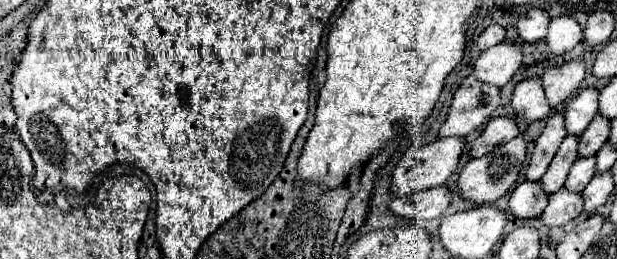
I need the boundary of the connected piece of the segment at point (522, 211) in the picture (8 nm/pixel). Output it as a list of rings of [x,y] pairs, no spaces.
[[[522,182],[516,186],[516,190],[510,196],[508,202],[508,212],[516,220],[530,220],[538,218],[542,210],[548,204],[548,196],[542,192],[540,182]]]

